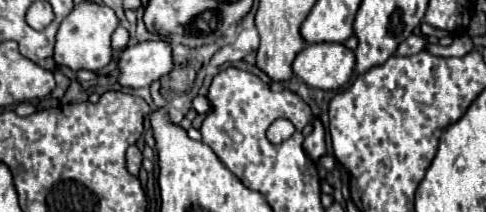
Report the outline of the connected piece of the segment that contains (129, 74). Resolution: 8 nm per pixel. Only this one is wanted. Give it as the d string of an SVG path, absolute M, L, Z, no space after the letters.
M145 41L135 47L123 49L119 55L119 79L121 87L141 89L167 75L173 67L171 61L171 43L167 41Z

